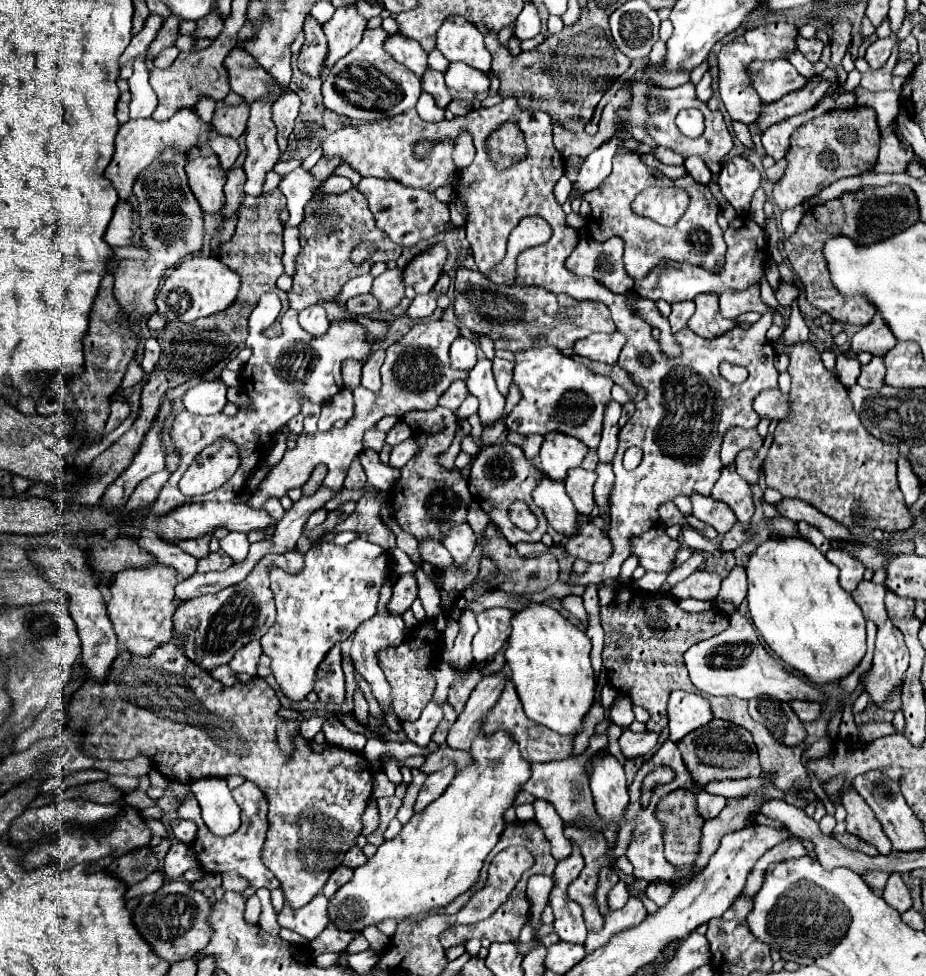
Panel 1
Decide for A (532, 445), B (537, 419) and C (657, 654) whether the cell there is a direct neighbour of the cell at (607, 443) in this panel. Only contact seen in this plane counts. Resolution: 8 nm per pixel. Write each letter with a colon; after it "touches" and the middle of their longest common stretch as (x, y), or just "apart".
A: apart
B: touches (602, 424)
C: apart

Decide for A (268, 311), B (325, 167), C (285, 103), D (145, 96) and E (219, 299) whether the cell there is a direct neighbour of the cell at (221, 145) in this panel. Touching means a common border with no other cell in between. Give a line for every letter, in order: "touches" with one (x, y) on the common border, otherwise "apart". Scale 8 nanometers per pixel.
A: apart
B: apart
C: apart
D: apart
E: apart

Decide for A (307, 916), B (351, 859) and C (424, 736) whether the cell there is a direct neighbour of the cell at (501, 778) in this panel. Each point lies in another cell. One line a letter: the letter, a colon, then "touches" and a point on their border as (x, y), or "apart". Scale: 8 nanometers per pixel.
A: touches (327, 911)
B: touches (361, 865)
C: apart

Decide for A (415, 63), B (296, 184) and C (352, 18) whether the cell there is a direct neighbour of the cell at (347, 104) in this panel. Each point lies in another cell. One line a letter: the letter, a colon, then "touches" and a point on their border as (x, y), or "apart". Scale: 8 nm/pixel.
A: touches (397, 60)
B: apart
C: touches (349, 51)

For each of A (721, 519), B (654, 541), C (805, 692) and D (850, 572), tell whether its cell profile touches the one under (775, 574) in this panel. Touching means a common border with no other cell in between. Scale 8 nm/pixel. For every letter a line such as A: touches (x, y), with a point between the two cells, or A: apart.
A: apart
B: apart
C: touches (767, 647)
D: touches (838, 574)

